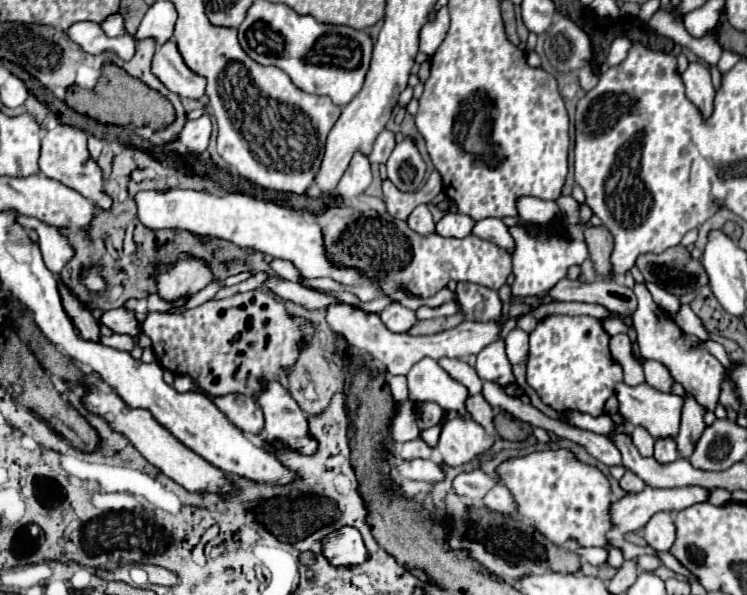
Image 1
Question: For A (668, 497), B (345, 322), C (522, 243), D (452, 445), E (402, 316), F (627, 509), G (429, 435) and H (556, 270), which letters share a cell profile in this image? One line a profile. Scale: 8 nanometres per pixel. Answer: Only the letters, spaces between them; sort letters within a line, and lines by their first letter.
A F
B
C H
D
E
G

